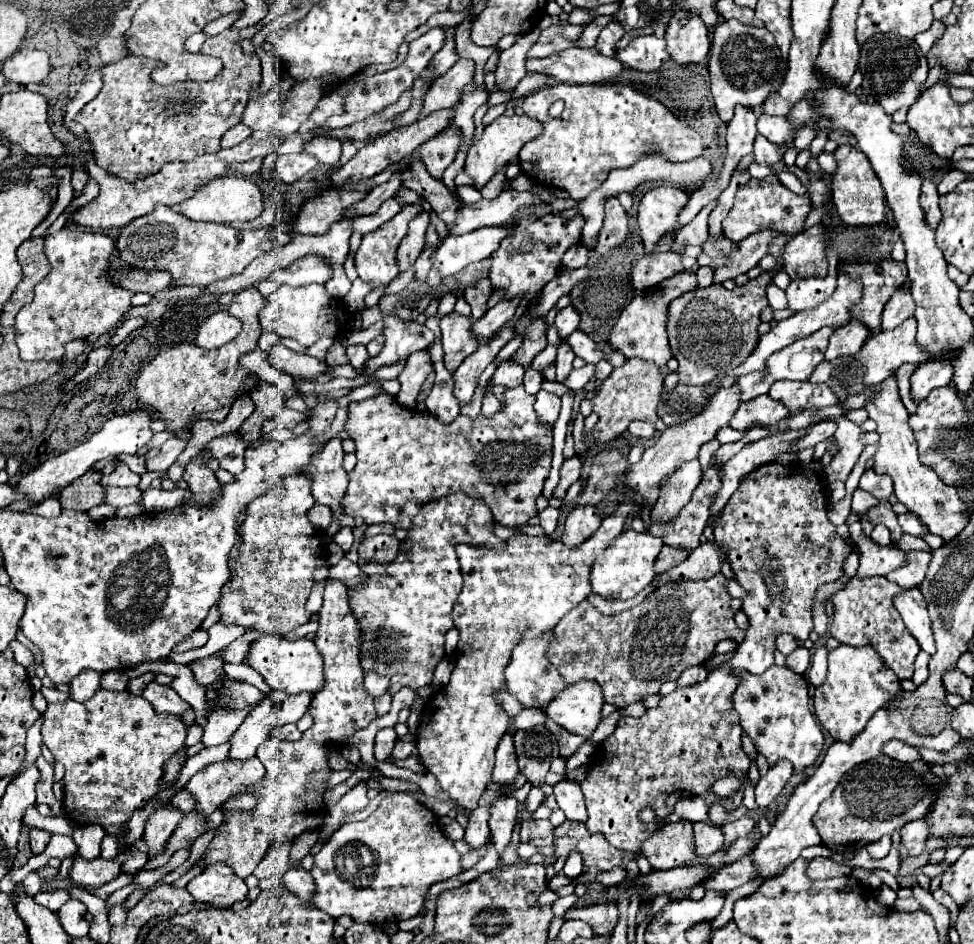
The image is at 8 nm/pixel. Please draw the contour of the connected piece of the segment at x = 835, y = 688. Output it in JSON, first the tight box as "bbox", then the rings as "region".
{"bbox":[814,645,900,741],"region":[[[840,645],[828,651],[828,673],[826,681],[814,689],[814,709],[822,727],[836,741],[852,741],[860,733],[868,719],[888,701],[900,693],[898,677],[884,667],[882,657],[872,647]]]}

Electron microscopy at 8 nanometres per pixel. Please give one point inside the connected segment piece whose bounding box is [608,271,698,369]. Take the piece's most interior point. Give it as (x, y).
(640, 333)

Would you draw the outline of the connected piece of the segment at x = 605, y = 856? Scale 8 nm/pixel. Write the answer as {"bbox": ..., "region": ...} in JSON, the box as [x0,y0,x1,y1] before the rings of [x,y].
{"bbox":[554,821,634,871],"region":[[[564,821],[560,827],[556,827],[554,847],[556,857],[568,857],[572,849],[578,849],[582,853],[584,865],[602,871],[608,871],[612,867],[626,867],[626,863],[634,859],[634,853],[608,845],[602,833],[590,833],[584,823],[576,821]]]}

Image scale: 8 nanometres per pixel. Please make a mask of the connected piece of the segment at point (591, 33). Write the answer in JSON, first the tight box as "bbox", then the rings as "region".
{"bbox":[574,17,602,49],"region":[[[600,17],[596,23],[590,23],[590,25],[584,29],[582,37],[578,37],[578,41],[574,41],[574,47],[584,47],[584,49],[594,47],[600,29],[602,29],[602,17]]]}

